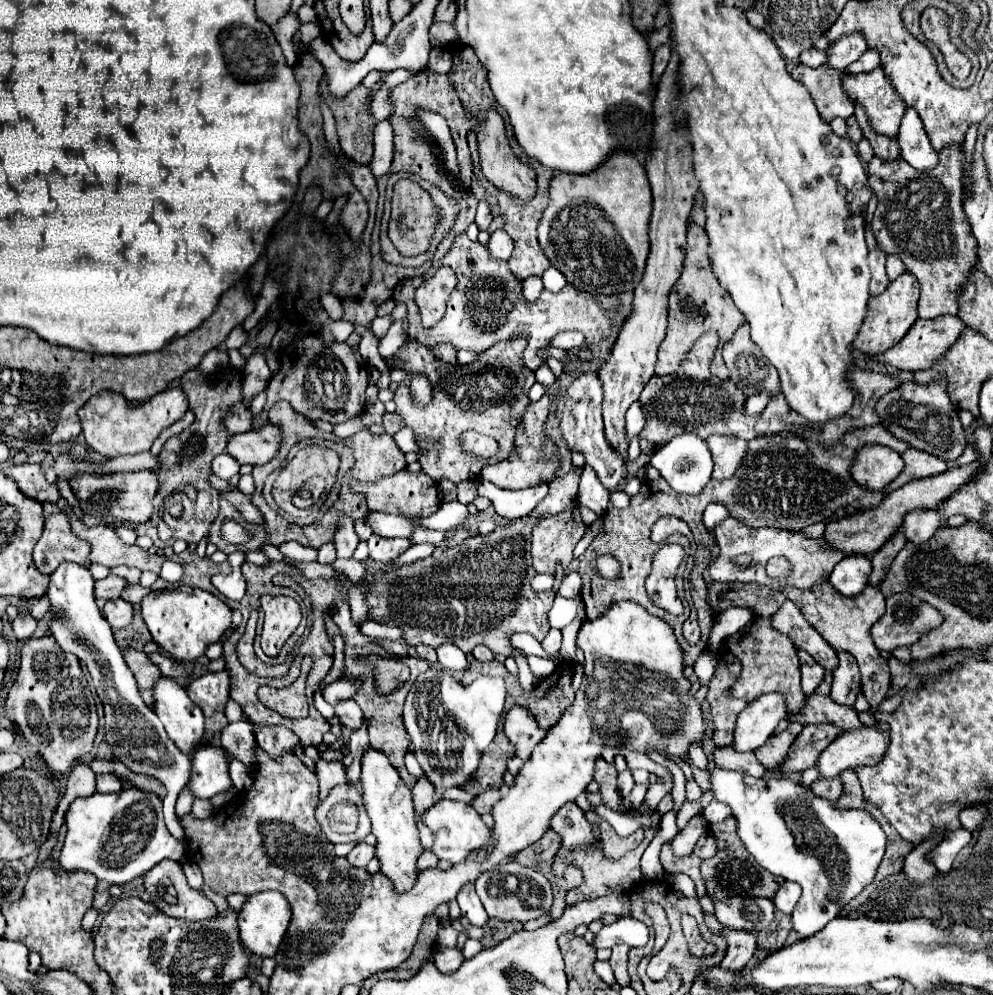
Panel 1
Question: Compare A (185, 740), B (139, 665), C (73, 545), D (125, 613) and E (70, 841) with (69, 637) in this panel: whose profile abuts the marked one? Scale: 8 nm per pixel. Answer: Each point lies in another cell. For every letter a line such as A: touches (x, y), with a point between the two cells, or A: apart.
A: touches (169, 736)
B: touches (136, 681)
C: touches (68, 561)
D: touches (106, 620)
E: touches (165, 822)

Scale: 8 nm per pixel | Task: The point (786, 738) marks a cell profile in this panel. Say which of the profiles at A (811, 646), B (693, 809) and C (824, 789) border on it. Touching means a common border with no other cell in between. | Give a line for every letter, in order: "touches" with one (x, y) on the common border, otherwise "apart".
A: apart
B: apart
C: apart

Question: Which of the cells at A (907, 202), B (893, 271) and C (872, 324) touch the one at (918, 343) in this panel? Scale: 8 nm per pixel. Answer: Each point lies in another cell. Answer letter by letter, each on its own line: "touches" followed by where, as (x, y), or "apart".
A: touches (938, 315)
B: apart
C: touches (896, 343)

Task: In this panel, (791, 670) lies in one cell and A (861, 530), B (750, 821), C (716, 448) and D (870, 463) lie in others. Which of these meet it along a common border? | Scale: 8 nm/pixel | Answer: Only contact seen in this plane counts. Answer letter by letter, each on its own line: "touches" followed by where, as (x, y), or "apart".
A: apart
B: apart
C: apart
D: apart

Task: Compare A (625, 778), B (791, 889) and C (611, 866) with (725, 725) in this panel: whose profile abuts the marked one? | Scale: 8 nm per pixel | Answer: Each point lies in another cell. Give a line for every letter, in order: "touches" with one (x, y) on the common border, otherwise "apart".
A: apart
B: apart
C: apart

